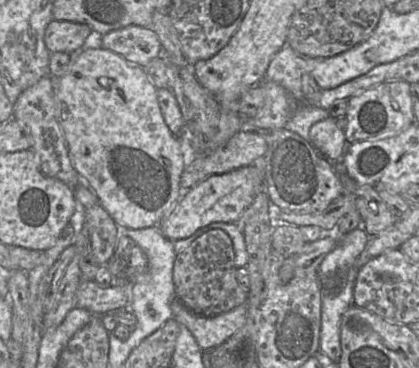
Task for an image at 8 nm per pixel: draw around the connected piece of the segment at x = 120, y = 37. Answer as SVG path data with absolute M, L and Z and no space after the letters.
M129 25L109 31L100 37L102 47L111 50L140 67L162 55L162 45L151 27Z

